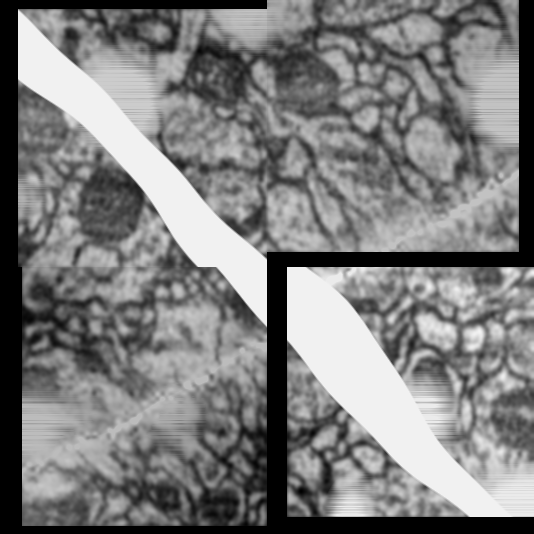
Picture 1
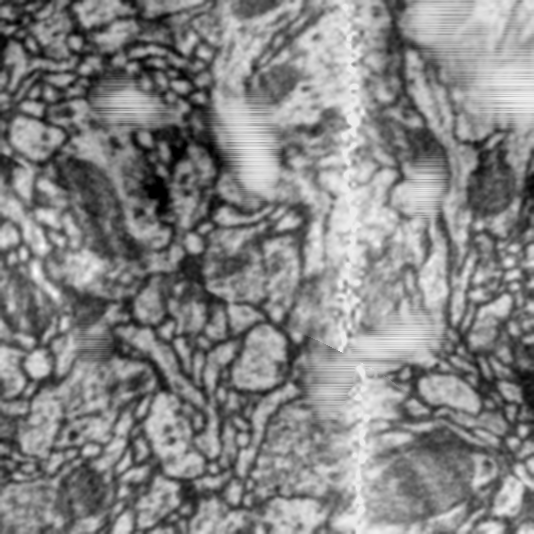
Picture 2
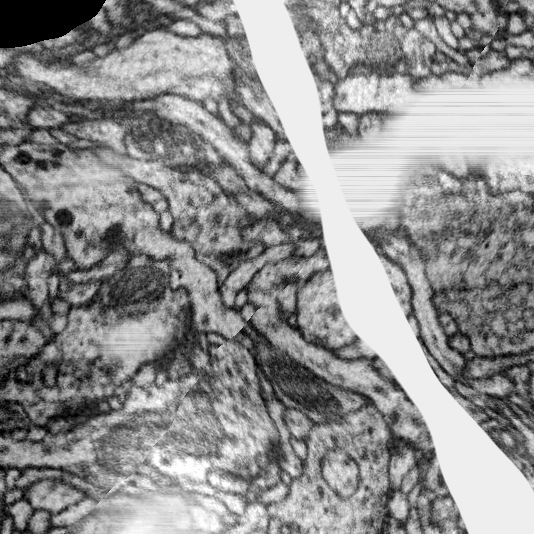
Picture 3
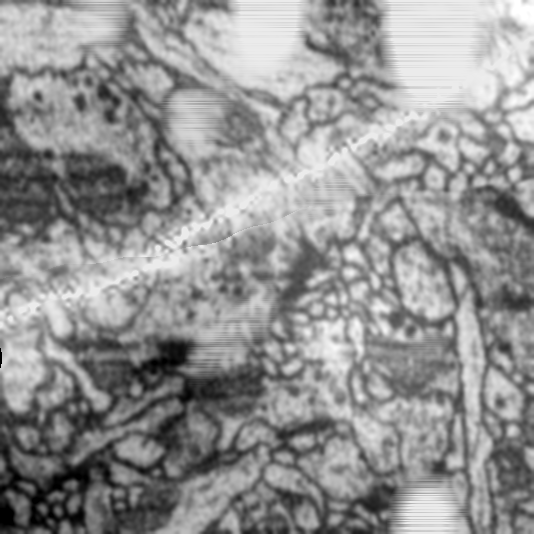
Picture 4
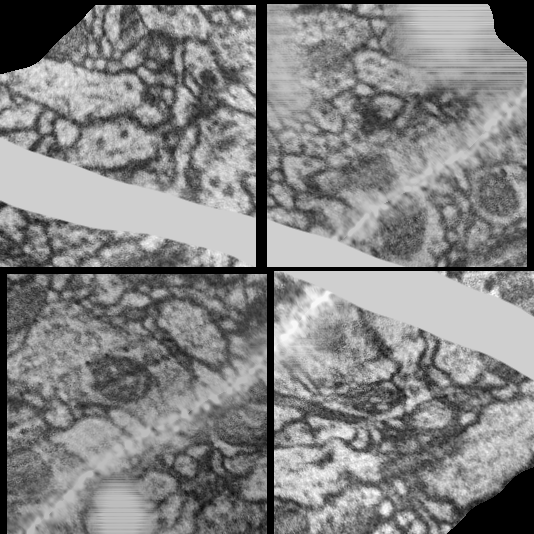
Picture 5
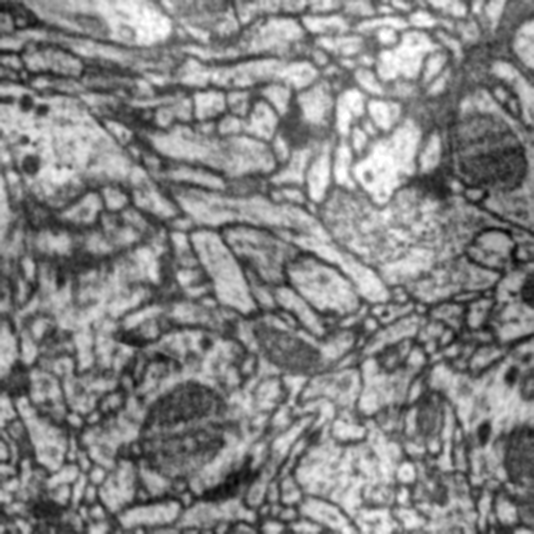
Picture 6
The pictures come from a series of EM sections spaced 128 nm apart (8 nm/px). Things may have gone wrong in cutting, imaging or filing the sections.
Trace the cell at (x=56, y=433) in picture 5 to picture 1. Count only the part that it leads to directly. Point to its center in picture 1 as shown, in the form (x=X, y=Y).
(x=430, y=148)

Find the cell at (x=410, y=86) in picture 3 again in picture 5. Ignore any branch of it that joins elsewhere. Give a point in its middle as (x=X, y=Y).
(x=175, y=517)

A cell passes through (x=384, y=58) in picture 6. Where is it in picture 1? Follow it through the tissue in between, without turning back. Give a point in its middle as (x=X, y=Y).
(x=475, y=52)

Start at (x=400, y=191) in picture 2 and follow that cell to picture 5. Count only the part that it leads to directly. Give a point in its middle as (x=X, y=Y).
(x=324, y=428)

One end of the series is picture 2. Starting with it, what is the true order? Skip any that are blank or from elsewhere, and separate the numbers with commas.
2, 6, 3, 4, 1, 5

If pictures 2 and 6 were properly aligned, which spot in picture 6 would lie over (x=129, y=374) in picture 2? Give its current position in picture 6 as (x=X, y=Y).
(x=341, y=431)

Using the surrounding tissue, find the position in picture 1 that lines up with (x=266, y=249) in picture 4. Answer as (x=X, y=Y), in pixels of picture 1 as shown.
(x=130, y=237)

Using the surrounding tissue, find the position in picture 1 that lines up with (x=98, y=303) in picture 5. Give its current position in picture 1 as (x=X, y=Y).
(x=425, y=275)

